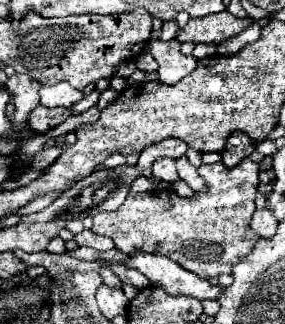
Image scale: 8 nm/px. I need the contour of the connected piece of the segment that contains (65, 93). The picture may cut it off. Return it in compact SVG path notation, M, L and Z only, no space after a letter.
M57 83L53 86L41 86L39 89L40 104L47 108L71 107L83 99L83 93L69 83Z

